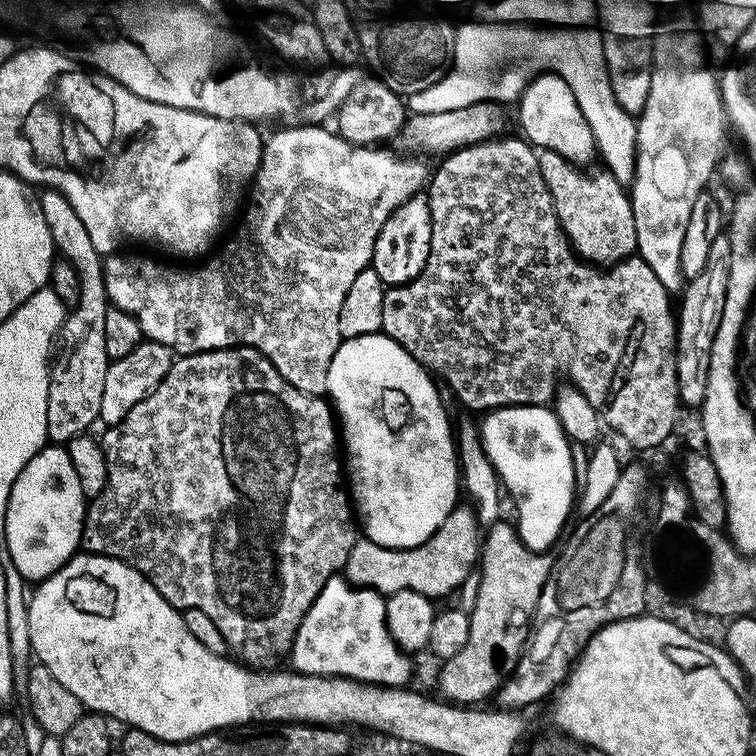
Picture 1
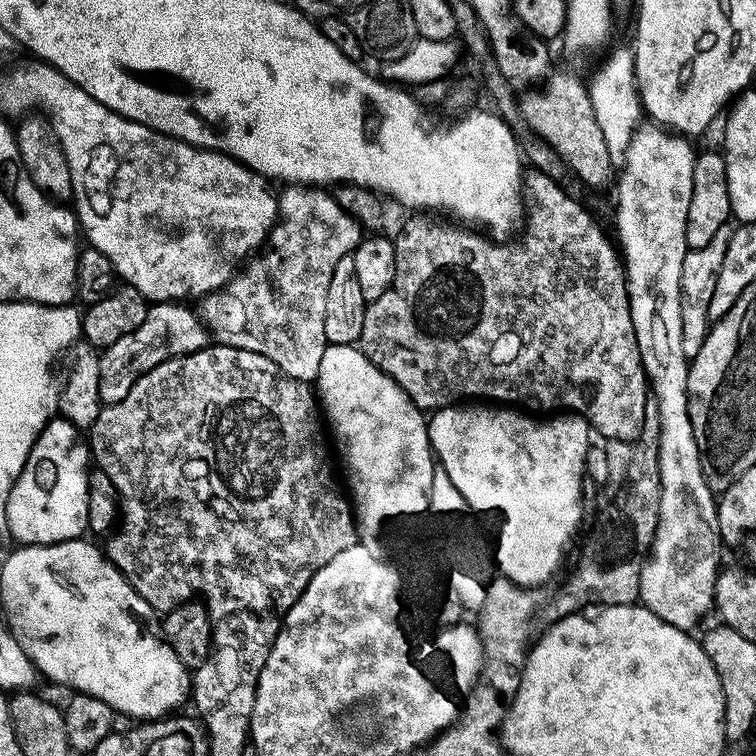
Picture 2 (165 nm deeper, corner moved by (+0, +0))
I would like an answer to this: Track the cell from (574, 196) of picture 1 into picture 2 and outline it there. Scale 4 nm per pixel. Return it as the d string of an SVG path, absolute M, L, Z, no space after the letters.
M553 71L537 88L525 91L518 100L520 115L540 139L560 156L565 169L596 188L608 180L614 161L608 156L606 140L599 129L589 89L572 72Z

